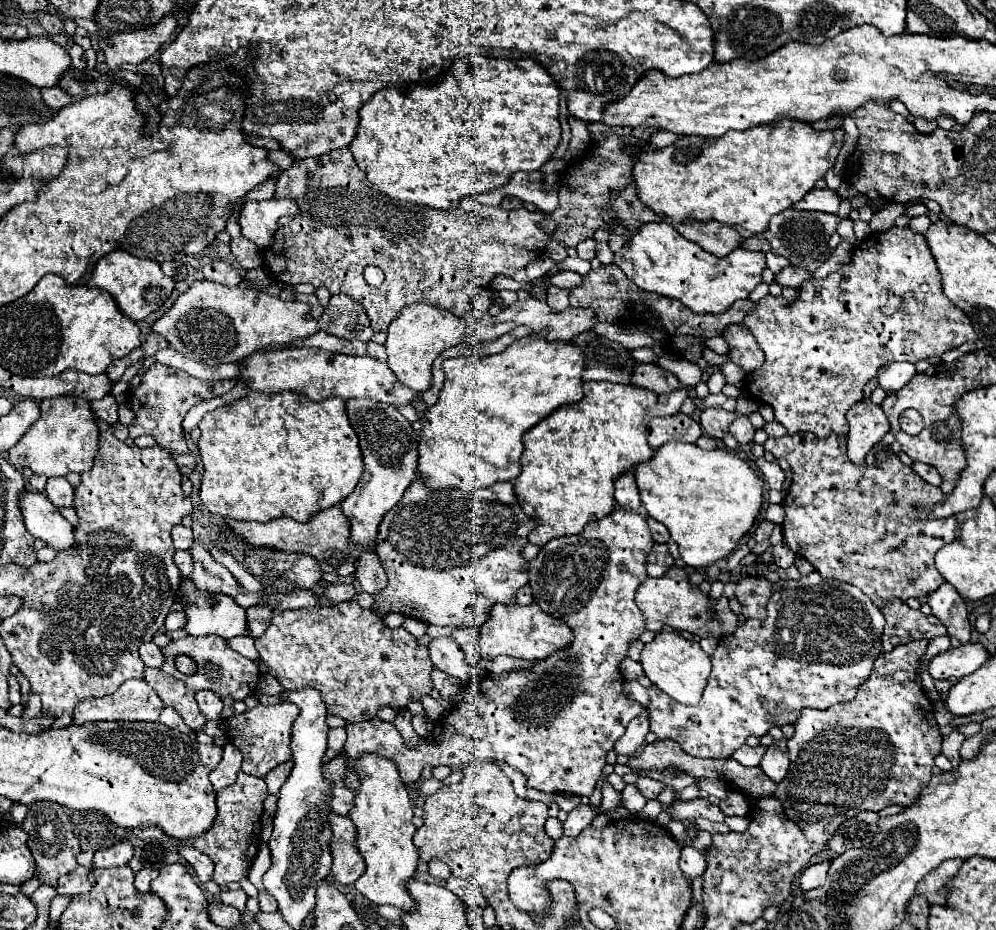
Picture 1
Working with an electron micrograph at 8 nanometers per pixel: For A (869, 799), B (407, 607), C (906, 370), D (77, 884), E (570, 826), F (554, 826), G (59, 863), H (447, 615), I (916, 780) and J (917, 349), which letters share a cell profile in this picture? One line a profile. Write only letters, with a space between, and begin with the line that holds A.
A I
B H
C
D
E
F
G
J

